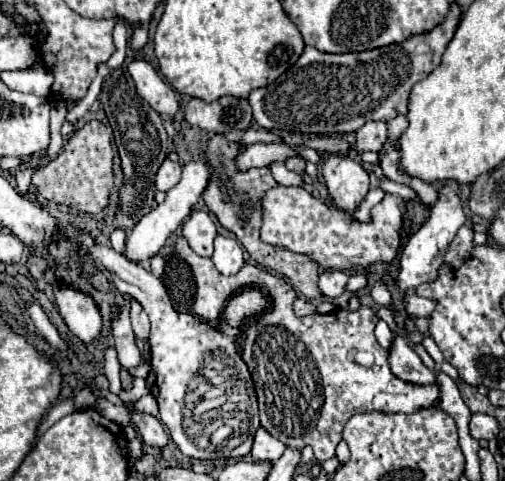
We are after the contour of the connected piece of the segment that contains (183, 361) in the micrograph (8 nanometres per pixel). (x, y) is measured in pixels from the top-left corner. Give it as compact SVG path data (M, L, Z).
M88 234L78 236L78 240L82 242L82 252L90 254L94 258L96 266L102 266L106 270L110 270L112 276L112 284L116 286L116 290L120 294L128 294L132 298L136 298L142 308L146 310L146 314L150 316L150 362L152 362L152 370L148 376L148 388L154 394L158 406L160 406L160 420L162 424L170 430L170 438L176 442L176 446L180 448L180 452L184 456L190 458L198 458L198 460L216 460L216 458L242 458L246 454L250 454L252 450L252 442L254 442L254 434L260 426L258 420L258 400L256 400L256 392L254 392L254 382L252 376L248 372L248 366L244 364L242 356L240 356L240 334L242 328L246 324L246 320L250 320L252 316L260 316L268 302L266 302L266 294L262 292L262 288L258 286L246 286L238 292L234 292L228 302L226 308L222 310L220 318L216 324L208 324L202 322L198 316L192 314L180 314L174 310L172 300L162 284L160 278L156 278L152 272L144 270L140 264L128 260L124 254L106 248L106 246L98 246Z

